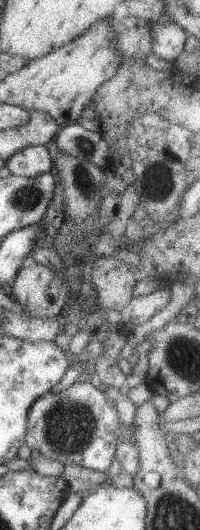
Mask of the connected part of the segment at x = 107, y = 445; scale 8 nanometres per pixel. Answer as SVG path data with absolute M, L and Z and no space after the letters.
M95 378L89 382L75 382L59 392L42 395L28 411L25 443L40 455L56 457L61 463L77 463L97 471L106 471L117 457L116 448L120 415L115 402L100 391Z

